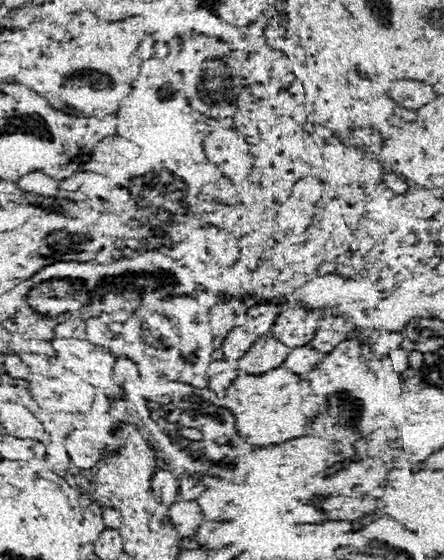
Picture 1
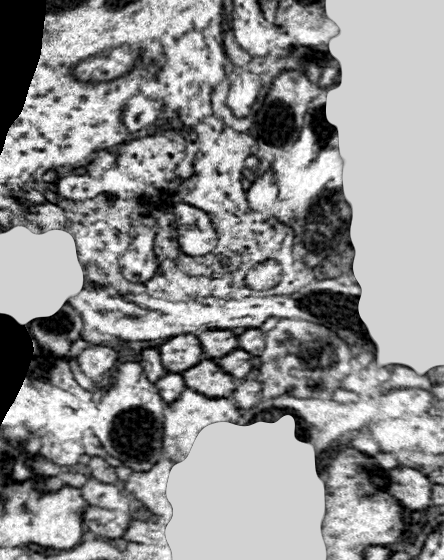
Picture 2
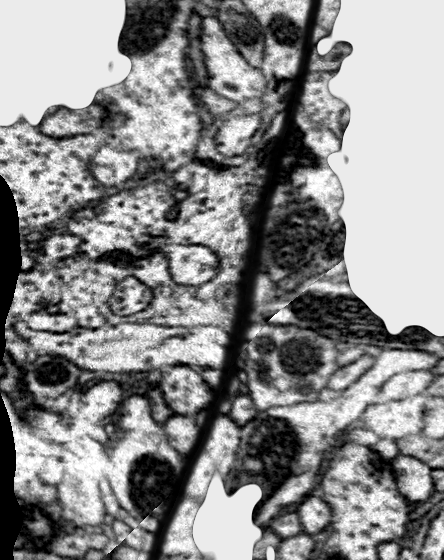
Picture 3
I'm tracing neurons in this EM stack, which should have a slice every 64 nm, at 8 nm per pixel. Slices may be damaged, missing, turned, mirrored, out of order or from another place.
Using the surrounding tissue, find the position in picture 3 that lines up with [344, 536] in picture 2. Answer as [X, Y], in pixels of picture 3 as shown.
[359, 531]

